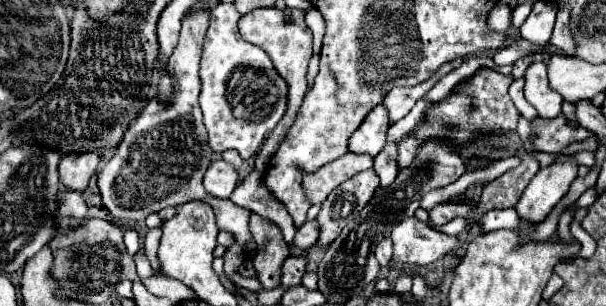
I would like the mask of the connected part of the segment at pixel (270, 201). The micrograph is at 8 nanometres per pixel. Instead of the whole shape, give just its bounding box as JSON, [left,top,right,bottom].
[229,171,295,243]

